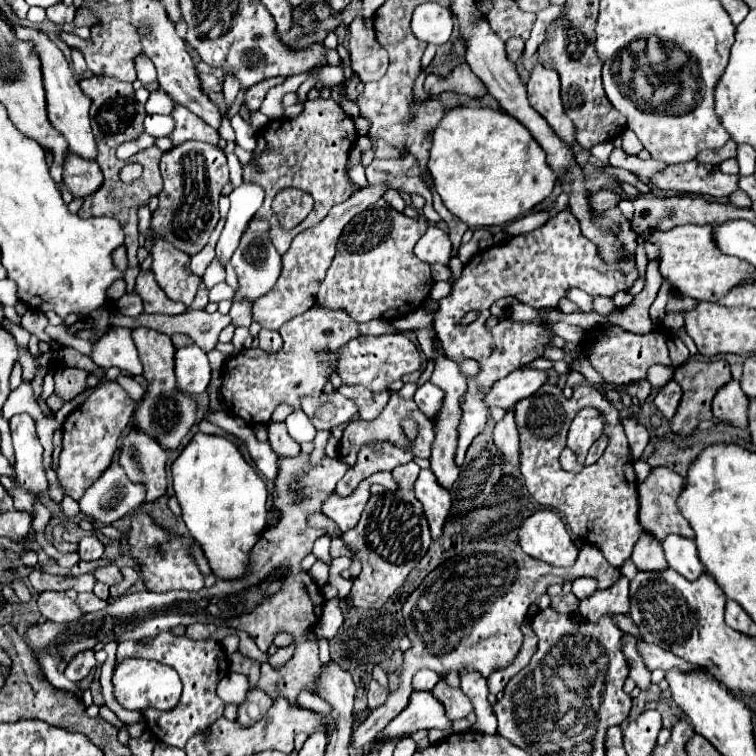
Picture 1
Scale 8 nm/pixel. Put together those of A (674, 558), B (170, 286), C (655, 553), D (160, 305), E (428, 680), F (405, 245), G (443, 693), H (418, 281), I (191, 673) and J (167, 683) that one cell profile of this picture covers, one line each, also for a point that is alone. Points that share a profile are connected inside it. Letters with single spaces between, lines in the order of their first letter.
A
B
C
D
E
F H
G
I
J

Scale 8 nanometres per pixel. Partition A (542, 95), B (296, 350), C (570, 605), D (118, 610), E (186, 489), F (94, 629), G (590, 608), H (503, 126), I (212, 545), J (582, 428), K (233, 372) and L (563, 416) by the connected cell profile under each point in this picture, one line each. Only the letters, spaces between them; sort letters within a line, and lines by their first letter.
A
B K
C
D F
E I
G
H
J
L

